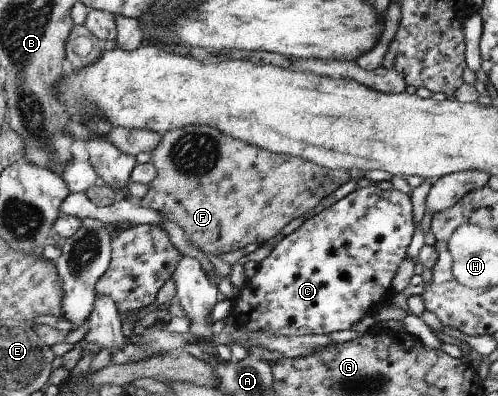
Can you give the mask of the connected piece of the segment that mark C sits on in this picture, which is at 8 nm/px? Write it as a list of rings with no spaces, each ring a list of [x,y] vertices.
[[[364,183],[345,195],[343,198],[337,200],[329,207],[326,207],[316,215],[304,220],[294,231],[282,237],[282,239],[273,246],[271,252],[267,257],[259,261],[256,265],[254,275],[243,283],[239,283],[240,291],[233,299],[229,317],[234,320],[236,329],[241,333],[249,333],[249,331],[265,331],[271,335],[283,335],[283,337],[295,337],[315,334],[328,334],[335,331],[343,331],[349,329],[355,323],[359,322],[365,315],[370,312],[374,313],[383,305],[390,303],[391,298],[394,297],[394,290],[391,288],[391,279],[395,275],[395,270],[399,267],[399,263],[405,257],[405,251],[411,235],[413,235],[412,205],[408,195],[395,190],[379,190],[373,183]]]

